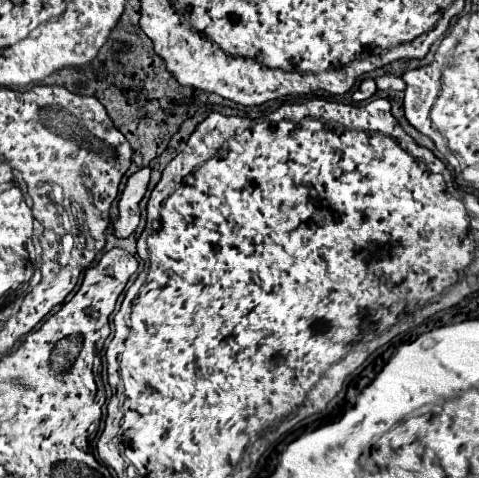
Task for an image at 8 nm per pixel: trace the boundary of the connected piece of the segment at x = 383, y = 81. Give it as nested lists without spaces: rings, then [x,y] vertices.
[[[380,76],[376,78],[376,86],[378,90],[404,90],[406,88],[404,80],[398,76]]]

